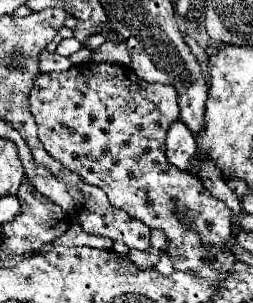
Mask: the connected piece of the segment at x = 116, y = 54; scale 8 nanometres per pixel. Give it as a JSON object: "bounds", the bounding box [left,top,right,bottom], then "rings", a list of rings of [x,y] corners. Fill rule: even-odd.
{"bounds":[92,41,130,67],"rings":[[[106,41],[98,49],[94,49],[92,61],[96,61],[96,63],[108,61],[108,63],[114,63],[114,65],[126,65],[128,67],[130,65],[130,55],[128,55],[128,49],[126,49],[124,41],[122,41],[122,45],[114,45],[114,43]]]}

